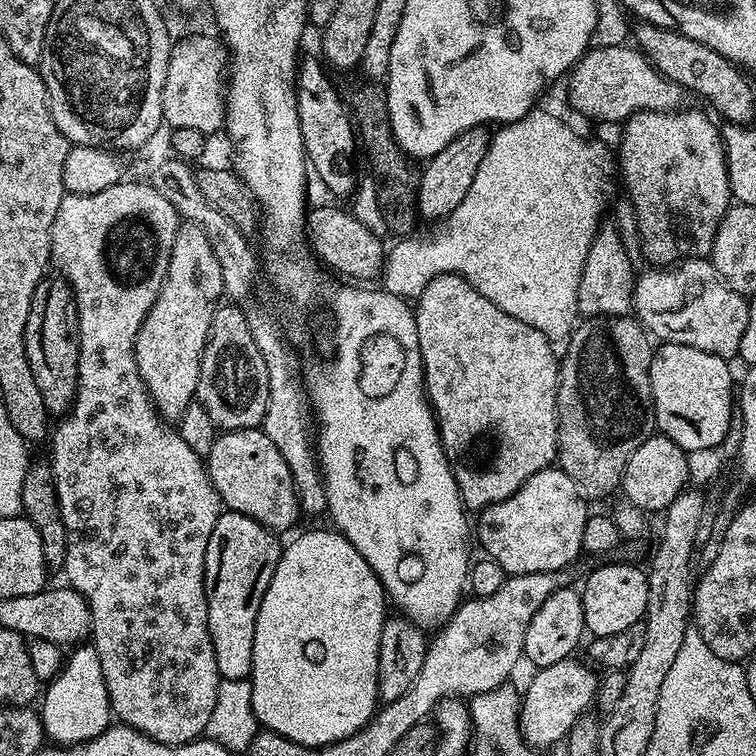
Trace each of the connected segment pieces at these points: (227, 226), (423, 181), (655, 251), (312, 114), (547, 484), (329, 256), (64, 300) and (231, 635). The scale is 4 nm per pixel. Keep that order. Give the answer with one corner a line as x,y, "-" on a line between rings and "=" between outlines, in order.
167,158
152,172
150,183
170,206
179,214
181,221
189,224
200,224
202,230
206,230
206,238
210,238
210,246
214,246
214,258
218,258
218,266
222,266
222,282
225,293
233,301
244,302
252,296
252,283
256,280
256,254
248,245
249,237
226,214
221,214
219,210
214,210
210,206
210,201
202,194
202,186
198,186
196,172
193,165
186,160
=
487,127
471,128
450,146
438,150
425,164
428,164
418,176
416,190
416,210
421,217
428,220
443,221
466,198
466,190
470,190
470,182
474,182
474,174
478,174
478,166
482,166
482,158
486,158
486,150
490,143
490,132
=
684,111
633,112
623,125
620,176
624,179
628,200
636,211
636,228
640,231
644,256
652,266
671,266
681,260
707,257
714,246
718,226
733,203
720,128
712,125
713,117
707,111
=
315,55
307,56
299,61
296,70
296,101
298,122
302,130
300,139
302,152
315,179
317,176
334,195
348,198
356,191
358,183
358,175
356,176
358,132
354,127
345,97
344,100
340,97
339,90
332,85
332,80
328,77
329,69
=
558,466
534,474
510,498
491,504
479,513
474,532
480,535
487,559
498,562
508,576
562,572
582,556
582,536
590,515
589,501
=
316,208
306,216
306,240
311,251
321,261
325,260
336,272
349,276
349,281
364,282
372,280
384,271
386,259
386,244
380,241
381,237
371,232
351,211
340,208
=
59,274
45,275
44,279
38,282
34,290
34,298
30,302
30,314
26,318
26,362
30,362
30,371
34,373
34,383
38,385
38,391
42,394
42,402
46,402
46,410
49,417
60,418
72,411
72,403
76,400
76,391
80,388
80,312
76,309
76,295
72,293
72,288
67,280
=
224,510
221,511
218,522
214,522
210,542
206,542
204,589
208,603
208,629
214,646
214,662
218,662
221,680
247,680
252,675
254,630
258,622
258,610
270,586
270,578
274,578
274,570
278,566
282,551
281,541
276,540
279,540
277,533
254,522
254,518

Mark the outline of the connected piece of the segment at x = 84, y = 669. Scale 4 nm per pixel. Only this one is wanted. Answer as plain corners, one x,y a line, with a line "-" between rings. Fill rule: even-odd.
84,642
69,652
72,653
69,656
67,653
60,673
47,681
38,704
40,721
44,723
44,735
56,746
81,744
92,740
106,731
113,719
112,704
108,701
106,682
102,678
102,666
98,662
95,648
91,643

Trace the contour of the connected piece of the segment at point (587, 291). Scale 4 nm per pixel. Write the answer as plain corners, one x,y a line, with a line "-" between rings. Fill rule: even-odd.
602,226
596,231
590,254
586,254
586,266
582,266
582,278
578,282
577,313
584,318
627,316
633,311
632,299
636,289
637,269
632,269
628,248
616,228

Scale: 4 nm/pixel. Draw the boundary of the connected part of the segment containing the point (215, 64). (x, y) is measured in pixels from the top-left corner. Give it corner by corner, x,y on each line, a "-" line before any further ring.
184,36
172,45
170,62
166,66
166,82
162,86
162,114
169,129
198,130
205,134
224,128
224,106
226,103
226,77
230,71
230,53
221,37

